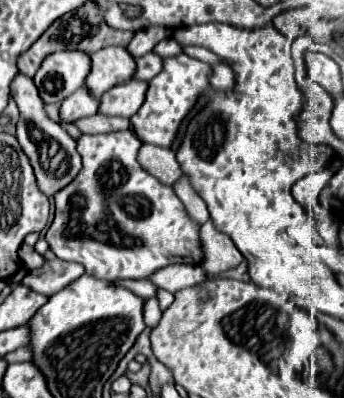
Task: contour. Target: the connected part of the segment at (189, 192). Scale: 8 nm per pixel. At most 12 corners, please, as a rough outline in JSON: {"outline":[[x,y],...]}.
{"outline":[[188,174],[174,182],[189,216],[202,225],[210,219],[204,200],[196,194]]}

